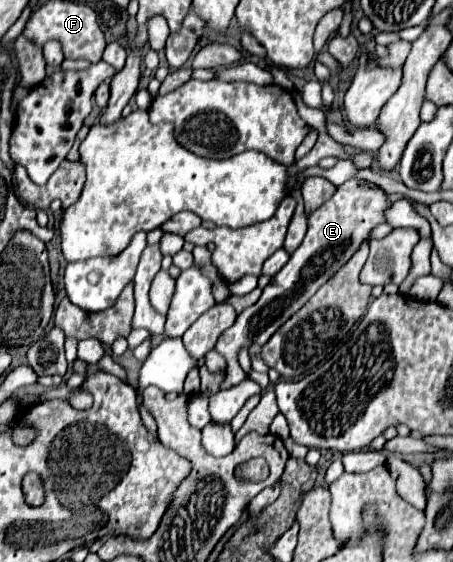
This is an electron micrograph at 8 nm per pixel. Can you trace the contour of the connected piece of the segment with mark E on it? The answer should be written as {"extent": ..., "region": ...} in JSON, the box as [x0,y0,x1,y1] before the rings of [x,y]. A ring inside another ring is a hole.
{"extent":[217,178,391,390],"region":[[[349,178],[345,184],[337,186],[335,194],[313,214],[309,214],[307,236],[303,244],[293,252],[289,262],[271,278],[267,288],[262,290],[261,298],[247,310],[243,310],[235,324],[223,332],[217,342],[217,352],[229,362],[227,374],[219,390],[237,386],[247,378],[247,373],[237,364],[237,352],[243,346],[265,344],[357,250],[363,242],[369,242],[371,230],[385,220],[385,210],[391,208],[387,194],[377,186],[365,186],[359,178]]]}

